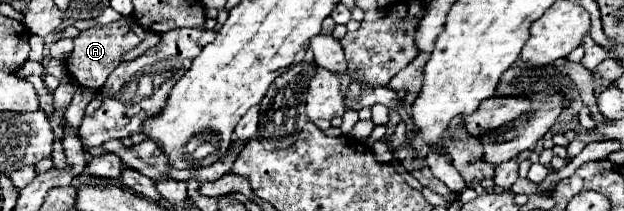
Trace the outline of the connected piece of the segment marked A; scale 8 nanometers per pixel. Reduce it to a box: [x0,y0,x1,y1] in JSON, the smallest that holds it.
[65,20,141,90]

